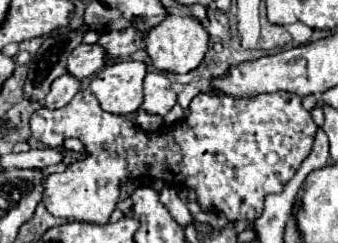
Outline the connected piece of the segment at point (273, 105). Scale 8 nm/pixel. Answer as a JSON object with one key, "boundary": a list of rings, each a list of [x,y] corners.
{"boundary":[[[79,91],[69,105],[49,111],[41,107],[31,117],[31,133],[45,145],[61,145],[61,137],[77,137],[85,145],[85,159],[73,163],[59,175],[49,175],[43,181],[43,203],[47,211],[55,217],[69,221],[87,221],[87,223],[107,223],[117,199],[121,183],[151,175],[167,183],[183,183],[187,189],[197,193],[197,203],[201,211],[219,211],[229,221],[255,221],[263,213],[263,199],[271,193],[281,193],[285,183],[295,175],[301,161],[309,155],[317,125],[311,119],[311,113],[303,109],[301,97],[289,91],[277,91],[271,95],[257,95],[251,99],[235,99],[227,95],[199,93],[191,105],[189,115],[175,123],[165,125],[155,133],[137,129],[133,121],[125,115],[113,115],[101,109],[97,97],[91,91]]]}

